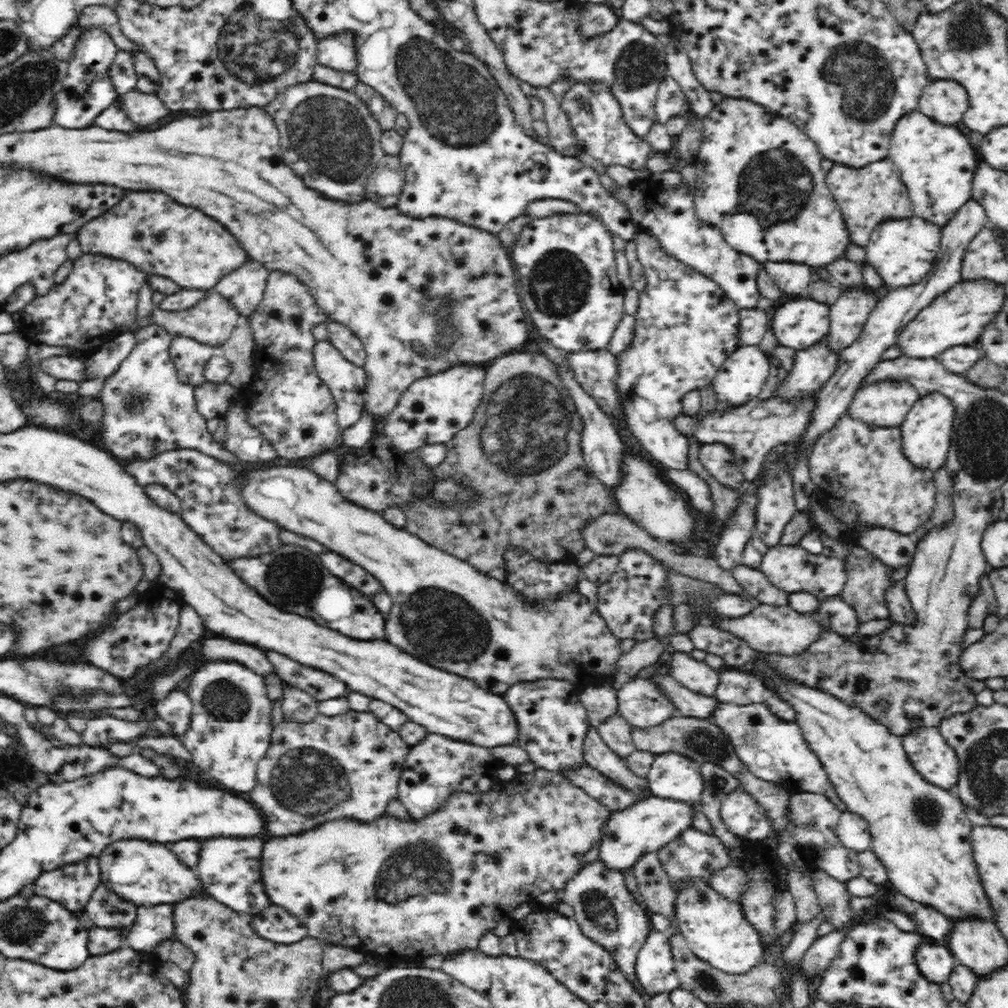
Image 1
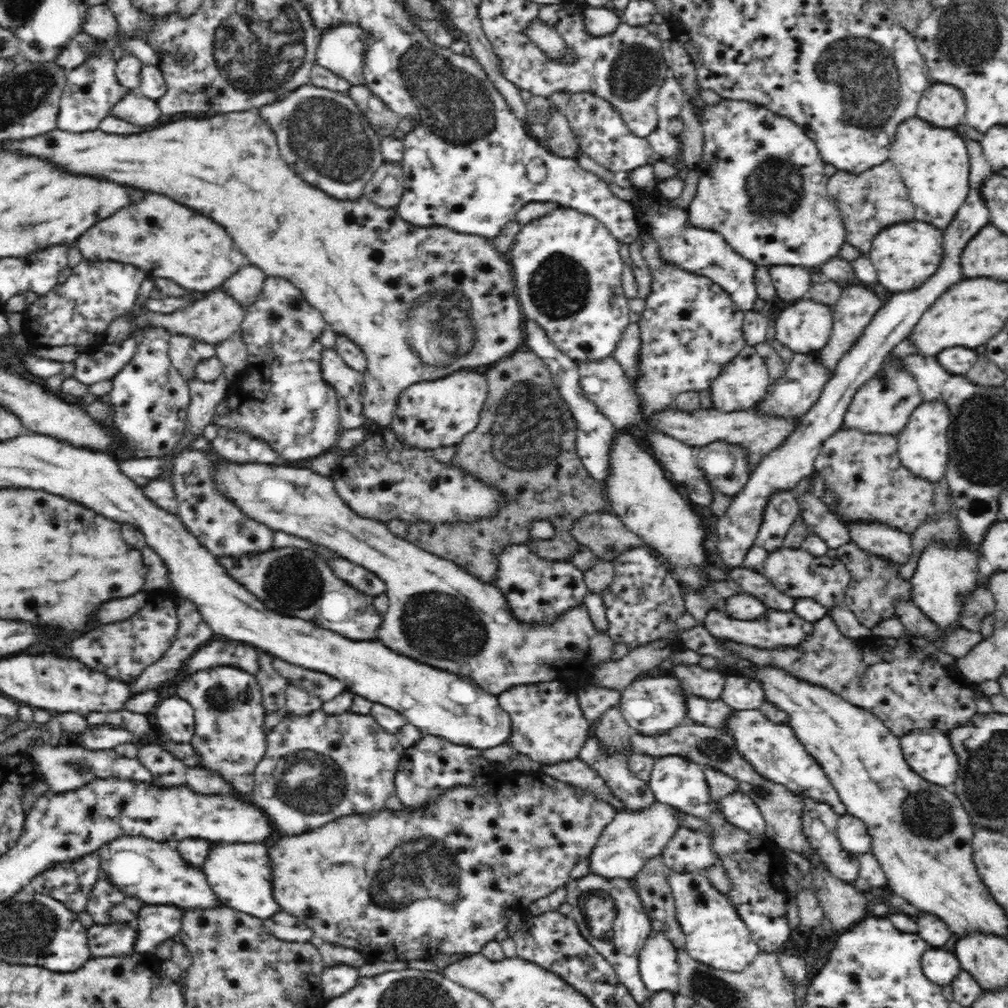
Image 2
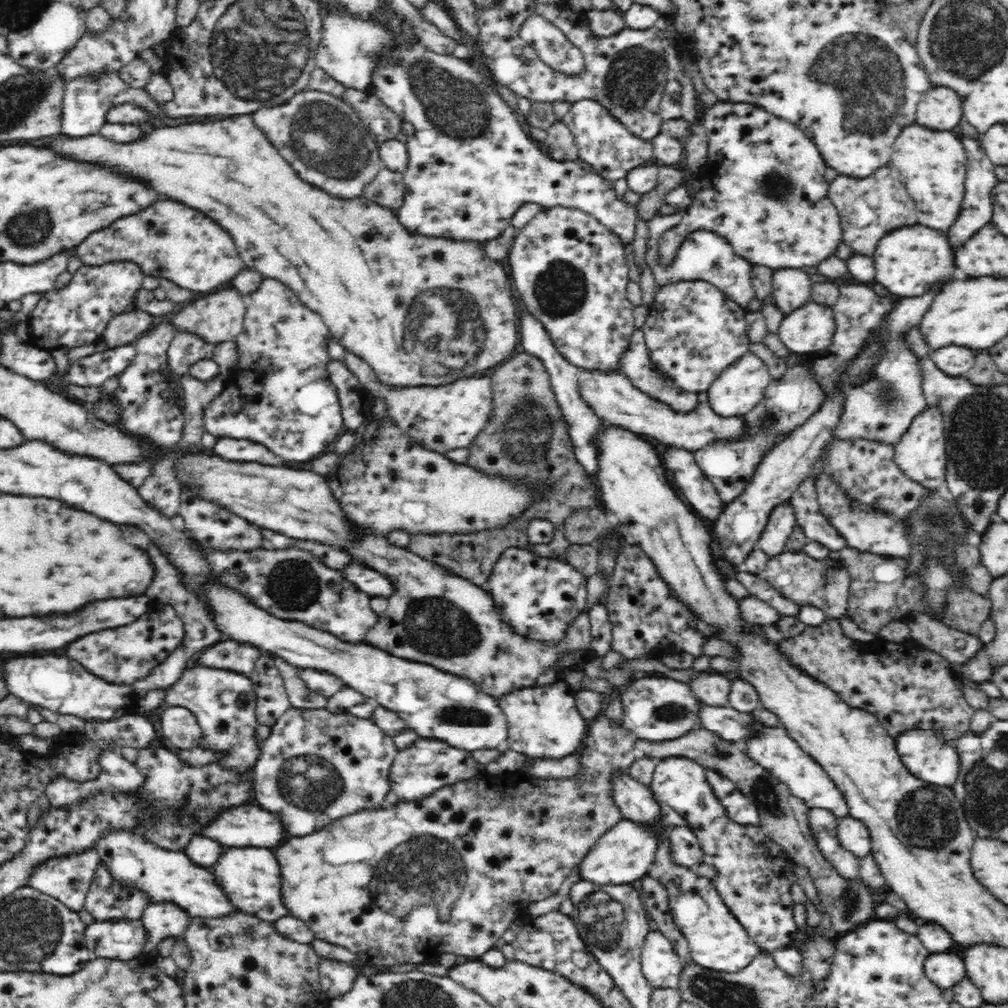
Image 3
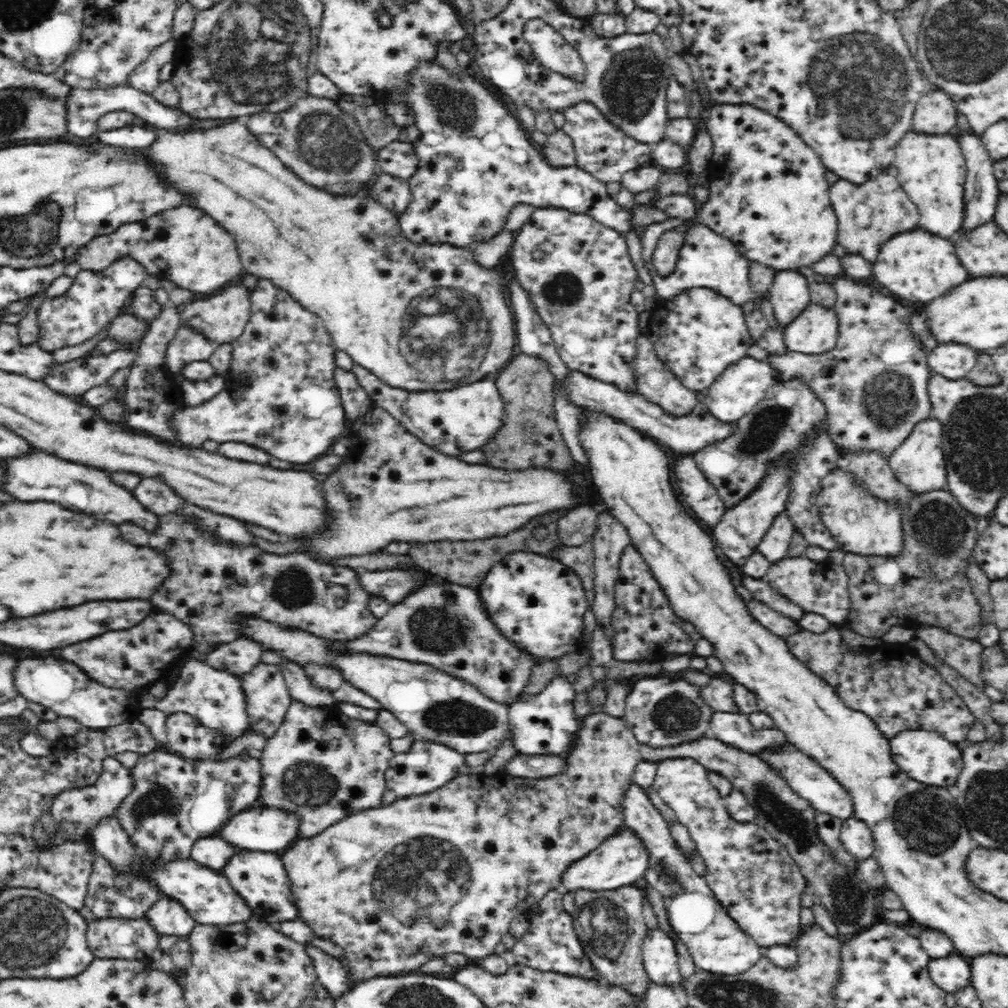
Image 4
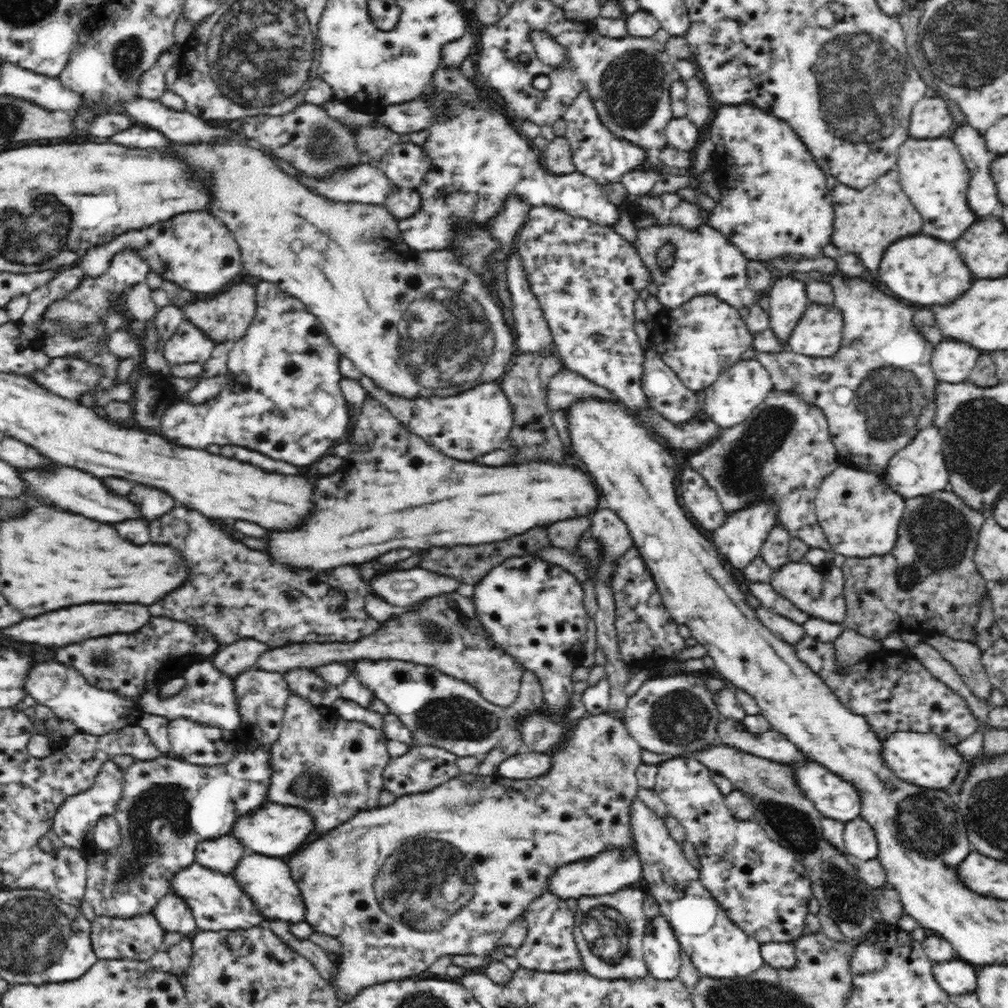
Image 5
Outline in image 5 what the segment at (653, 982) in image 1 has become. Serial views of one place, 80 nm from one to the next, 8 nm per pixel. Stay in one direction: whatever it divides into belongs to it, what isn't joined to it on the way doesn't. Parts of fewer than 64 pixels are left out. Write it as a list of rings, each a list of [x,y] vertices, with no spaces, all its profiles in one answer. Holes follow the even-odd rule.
[[[662,914],[647,922],[642,940],[642,957],[649,974],[656,980],[678,979],[681,946]]]

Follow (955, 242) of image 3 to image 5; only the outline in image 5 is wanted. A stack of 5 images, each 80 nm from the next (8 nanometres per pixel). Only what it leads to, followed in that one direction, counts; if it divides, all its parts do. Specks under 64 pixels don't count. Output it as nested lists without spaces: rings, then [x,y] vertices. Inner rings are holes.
[[[968,124],[956,126],[950,136],[966,160],[970,173],[966,189],[968,208],[975,216],[974,222],[985,219],[1000,204],[993,170],[990,168],[994,156],[988,152],[982,136],[978,136],[978,132],[974,132],[974,128]]]

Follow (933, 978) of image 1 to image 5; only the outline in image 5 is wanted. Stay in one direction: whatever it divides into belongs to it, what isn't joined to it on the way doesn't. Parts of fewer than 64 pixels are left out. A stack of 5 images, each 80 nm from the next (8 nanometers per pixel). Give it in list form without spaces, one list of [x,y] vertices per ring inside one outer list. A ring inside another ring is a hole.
[[[957,957],[947,961],[936,961],[932,965],[932,974],[936,982],[951,998],[975,991],[975,972],[975,966]]]

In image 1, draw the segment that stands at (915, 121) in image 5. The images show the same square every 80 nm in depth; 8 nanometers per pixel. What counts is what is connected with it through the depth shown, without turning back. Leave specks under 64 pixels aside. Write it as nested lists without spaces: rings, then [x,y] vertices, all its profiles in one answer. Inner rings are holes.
[[[932,79],[921,93],[918,110],[940,124],[956,124],[968,108],[968,94],[956,80]]]

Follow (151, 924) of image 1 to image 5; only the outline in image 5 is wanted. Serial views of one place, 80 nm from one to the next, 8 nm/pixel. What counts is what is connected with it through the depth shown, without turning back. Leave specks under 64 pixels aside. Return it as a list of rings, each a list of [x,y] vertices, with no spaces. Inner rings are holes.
[[[171,891],[159,900],[151,915],[166,933],[178,932],[187,935],[198,929],[187,904]]]

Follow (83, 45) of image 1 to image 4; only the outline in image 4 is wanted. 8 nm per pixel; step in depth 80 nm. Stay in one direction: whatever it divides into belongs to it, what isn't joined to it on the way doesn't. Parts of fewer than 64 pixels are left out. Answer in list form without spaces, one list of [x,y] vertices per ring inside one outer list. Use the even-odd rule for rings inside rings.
[[[122,83],[108,84],[106,87],[78,87],[78,85],[69,88],[66,96],[66,128],[68,134],[78,136],[78,138],[88,138],[94,132],[98,132],[98,120],[108,112],[116,110],[128,110],[136,116],[142,118],[145,122],[157,127],[159,130],[170,130],[188,128],[190,126],[190,116],[176,113],[174,108],[166,107],[155,100],[151,94],[132,88],[130,85]]]

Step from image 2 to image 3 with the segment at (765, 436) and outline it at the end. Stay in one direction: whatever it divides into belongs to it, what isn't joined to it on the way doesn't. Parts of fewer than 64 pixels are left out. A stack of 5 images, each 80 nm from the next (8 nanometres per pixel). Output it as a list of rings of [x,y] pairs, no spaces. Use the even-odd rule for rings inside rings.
[[[621,367],[613,369],[583,368],[578,376],[578,385],[580,385],[582,399],[606,423],[636,434],[654,437],[660,443],[676,445],[690,452],[722,439],[736,442],[736,440],[742,440],[752,434],[744,415],[722,416],[716,414],[706,403],[698,404],[692,412],[688,413],[672,409],[668,404],[650,397],[648,393],[634,386]]]

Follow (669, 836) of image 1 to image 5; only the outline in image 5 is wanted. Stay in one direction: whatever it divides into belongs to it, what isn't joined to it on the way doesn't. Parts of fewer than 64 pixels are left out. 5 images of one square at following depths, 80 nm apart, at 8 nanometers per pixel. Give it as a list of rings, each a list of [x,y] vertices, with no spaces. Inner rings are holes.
[[[619,845],[602,849],[597,855],[560,867],[557,874],[550,880],[547,889],[562,899],[578,898],[579,896],[598,896],[612,894],[638,882],[643,877],[642,859],[635,845]]]

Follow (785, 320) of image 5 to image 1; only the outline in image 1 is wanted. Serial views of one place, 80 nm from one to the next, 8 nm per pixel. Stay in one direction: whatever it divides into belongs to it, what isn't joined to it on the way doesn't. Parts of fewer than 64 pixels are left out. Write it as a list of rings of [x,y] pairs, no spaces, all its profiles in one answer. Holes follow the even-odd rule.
[[[766,261],[762,265],[766,274],[774,279],[778,288],[787,294],[806,292],[807,286],[812,282],[810,274],[815,271],[806,264],[790,261]]]

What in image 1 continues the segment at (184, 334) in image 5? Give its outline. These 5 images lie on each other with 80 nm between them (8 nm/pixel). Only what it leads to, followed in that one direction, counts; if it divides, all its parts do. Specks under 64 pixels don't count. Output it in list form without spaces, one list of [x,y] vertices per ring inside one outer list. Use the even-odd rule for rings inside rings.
[[[175,335],[169,353],[178,378],[194,387],[207,381],[204,376],[206,363],[213,356],[221,354],[221,348],[202,344],[186,336]]]

